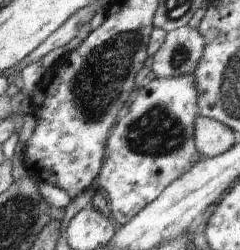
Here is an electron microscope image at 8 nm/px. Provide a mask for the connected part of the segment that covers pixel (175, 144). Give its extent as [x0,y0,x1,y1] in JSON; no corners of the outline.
[93,74,200,226]

